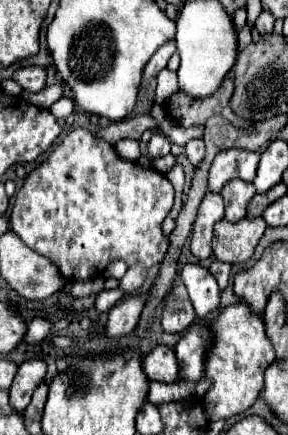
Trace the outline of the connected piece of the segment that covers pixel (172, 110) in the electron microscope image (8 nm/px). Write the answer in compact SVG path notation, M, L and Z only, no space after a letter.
M229 74L215 94L211 94L207 98L191 98L179 90L165 102L163 108L167 112L167 118L175 126L183 126L183 128L189 128L193 124L205 124L207 118L213 114L225 116L235 128L247 128L253 122L235 116L233 110L229 108L233 88L235 88L233 86L233 74Z

